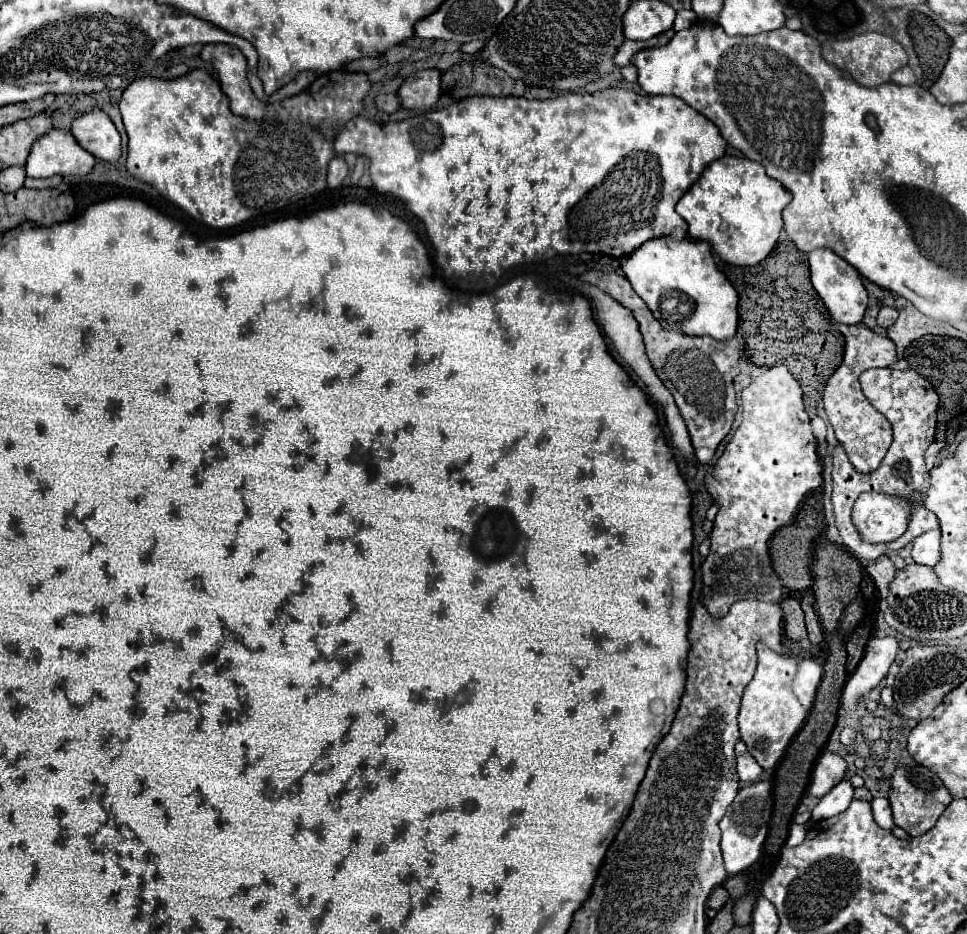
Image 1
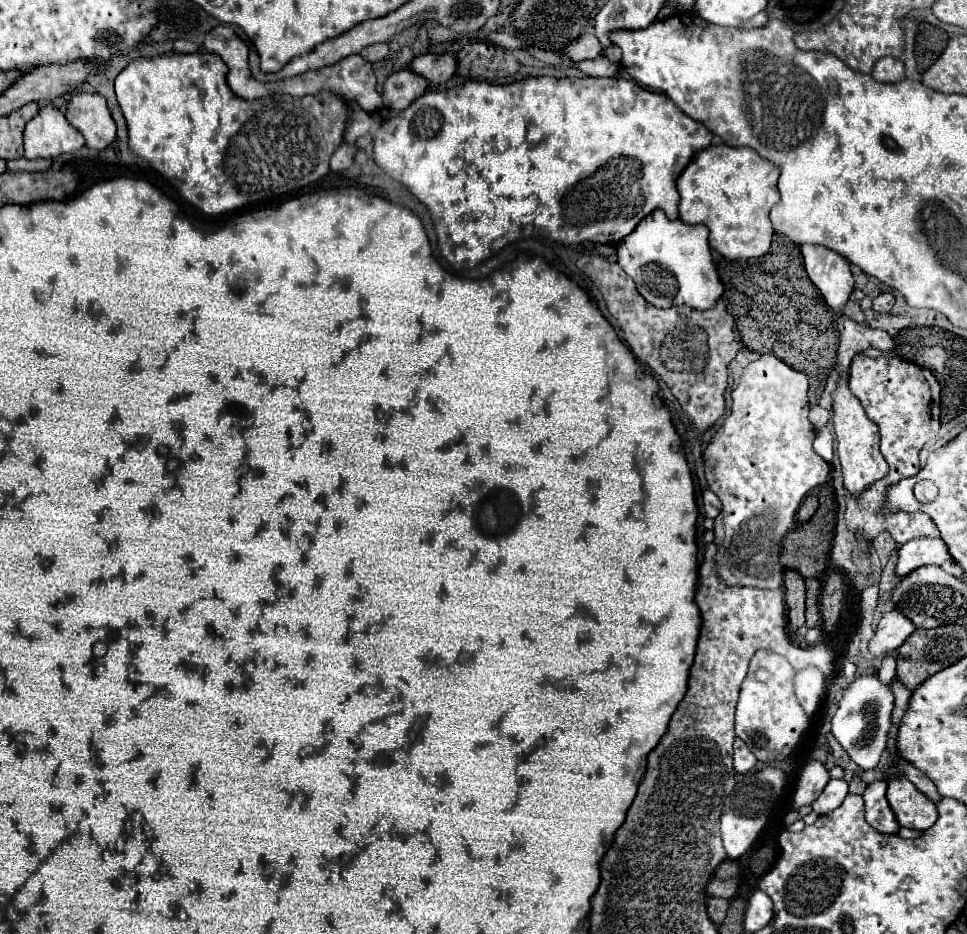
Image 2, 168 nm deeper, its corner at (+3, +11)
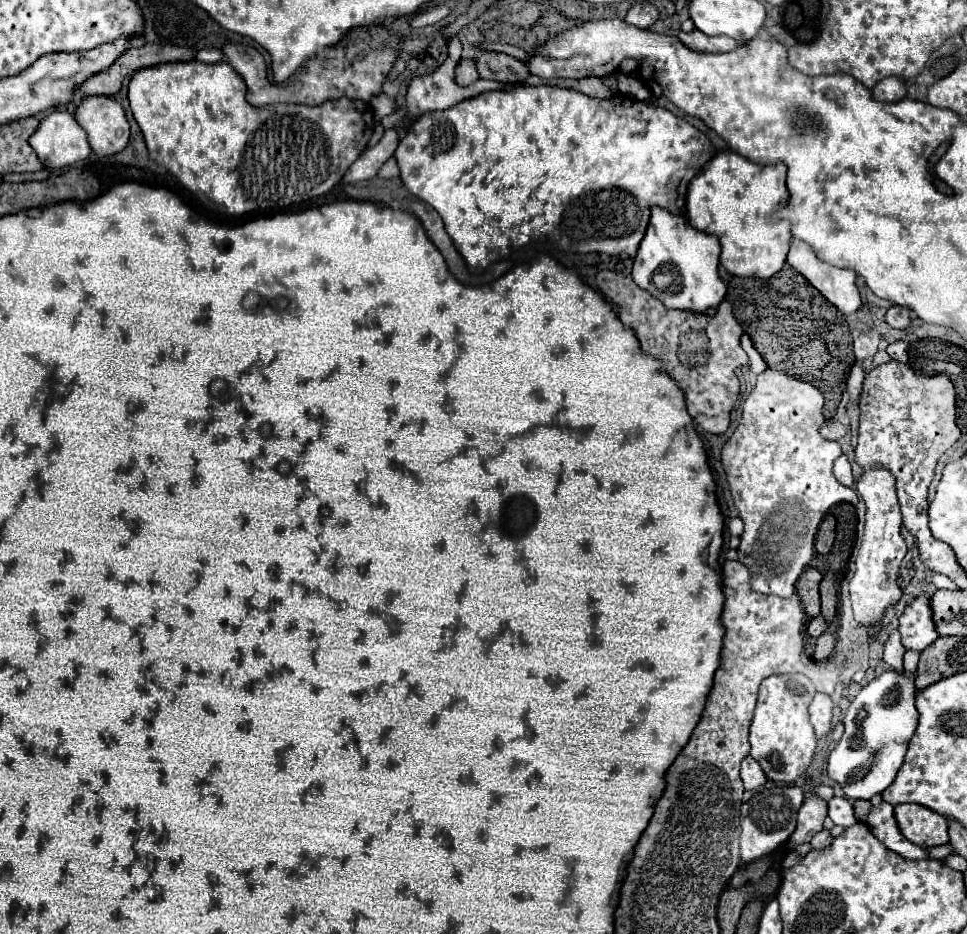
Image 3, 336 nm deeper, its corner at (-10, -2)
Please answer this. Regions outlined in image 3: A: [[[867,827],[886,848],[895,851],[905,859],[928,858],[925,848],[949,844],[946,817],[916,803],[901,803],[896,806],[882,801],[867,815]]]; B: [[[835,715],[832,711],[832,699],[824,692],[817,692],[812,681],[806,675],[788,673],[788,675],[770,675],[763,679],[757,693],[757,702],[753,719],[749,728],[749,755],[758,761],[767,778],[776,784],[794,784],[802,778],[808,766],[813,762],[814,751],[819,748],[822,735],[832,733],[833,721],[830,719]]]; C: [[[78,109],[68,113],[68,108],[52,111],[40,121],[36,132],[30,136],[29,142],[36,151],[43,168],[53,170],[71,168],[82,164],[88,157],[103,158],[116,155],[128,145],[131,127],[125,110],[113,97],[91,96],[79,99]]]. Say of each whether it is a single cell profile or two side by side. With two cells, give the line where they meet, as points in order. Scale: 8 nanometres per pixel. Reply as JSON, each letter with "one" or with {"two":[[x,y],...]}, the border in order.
{"A":{"two":[[894,806],[893,817],[897,823],[898,830],[909,840],[924,848]]},"B":{"two":[[817,692],[809,702],[808,718],[814,734],[820,740]]},"C":{"two":[[73,113],[72,116],[86,134],[87,143],[93,154]]}}

